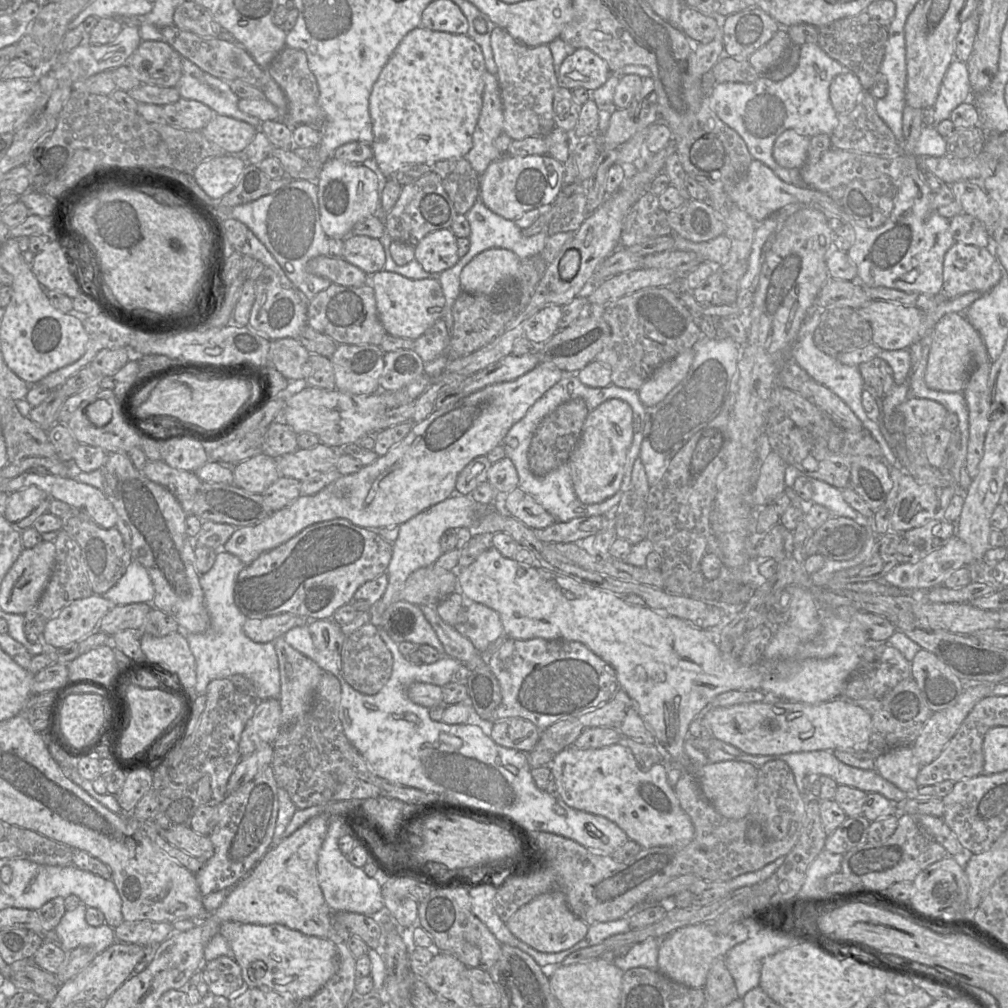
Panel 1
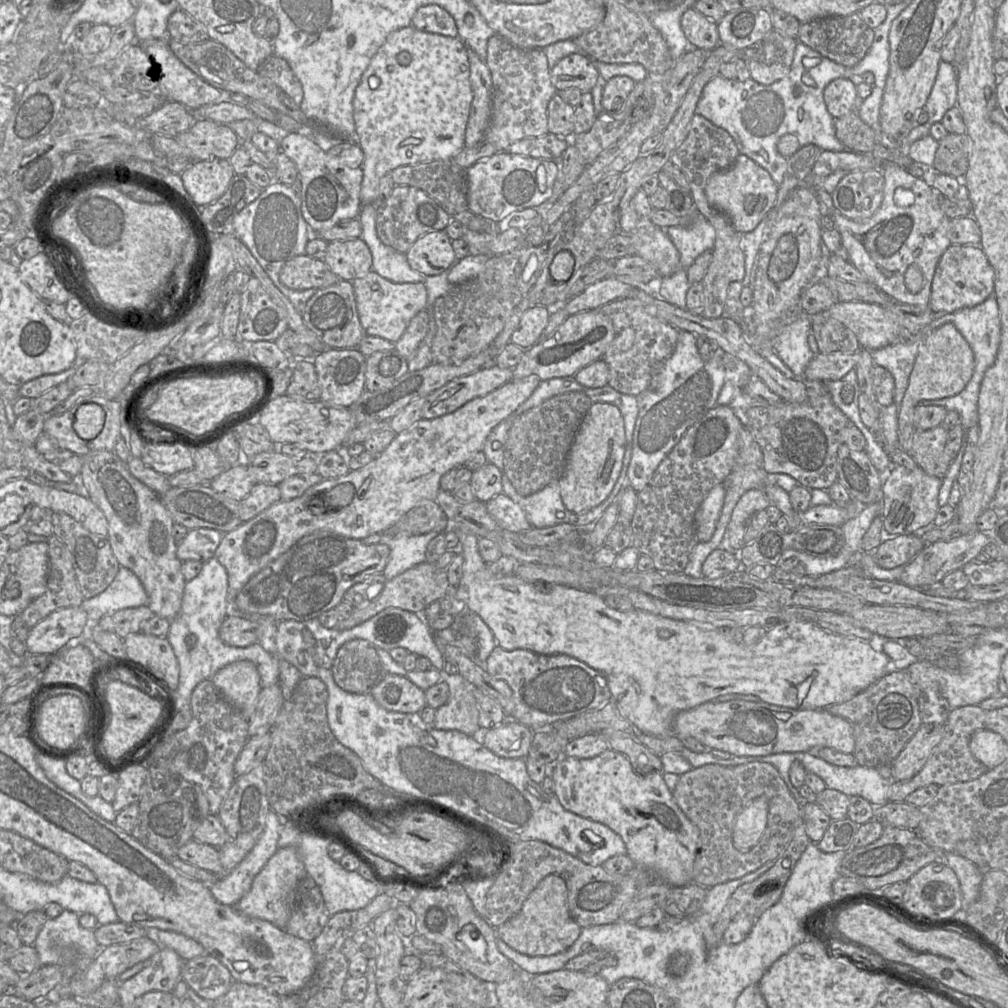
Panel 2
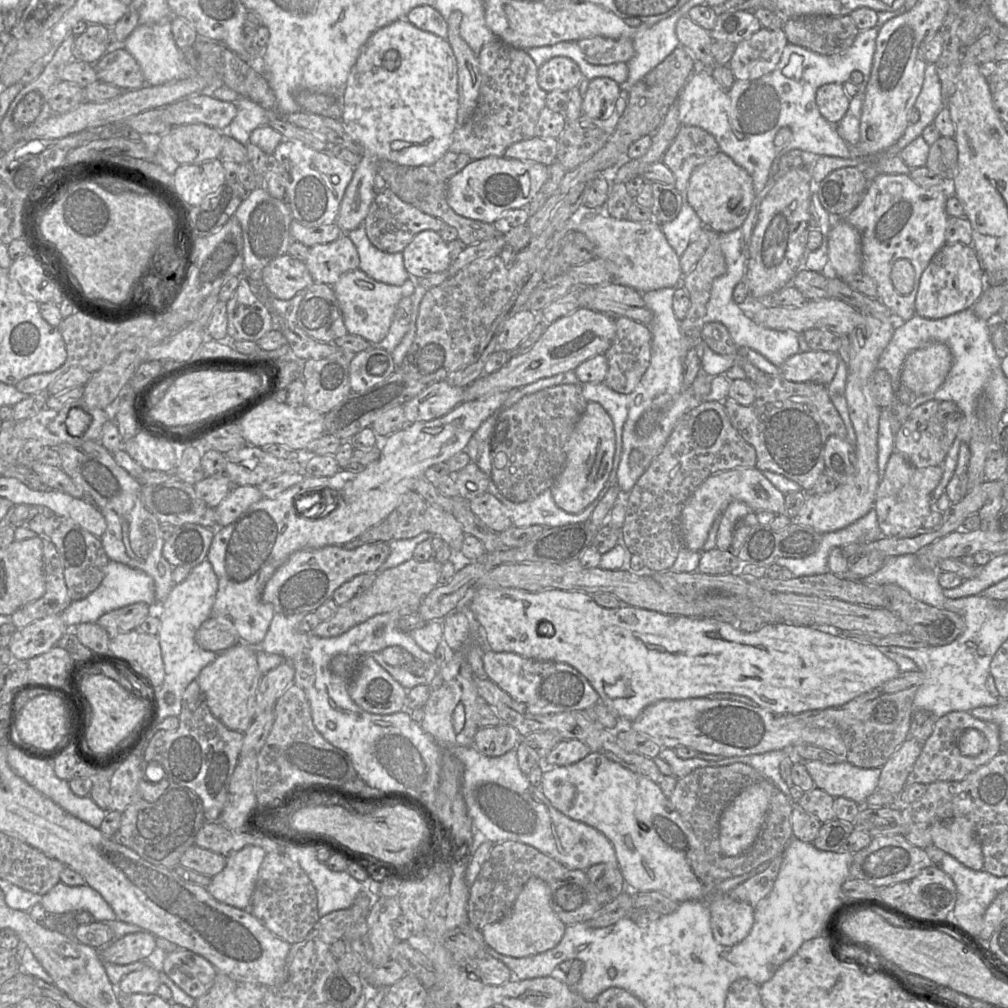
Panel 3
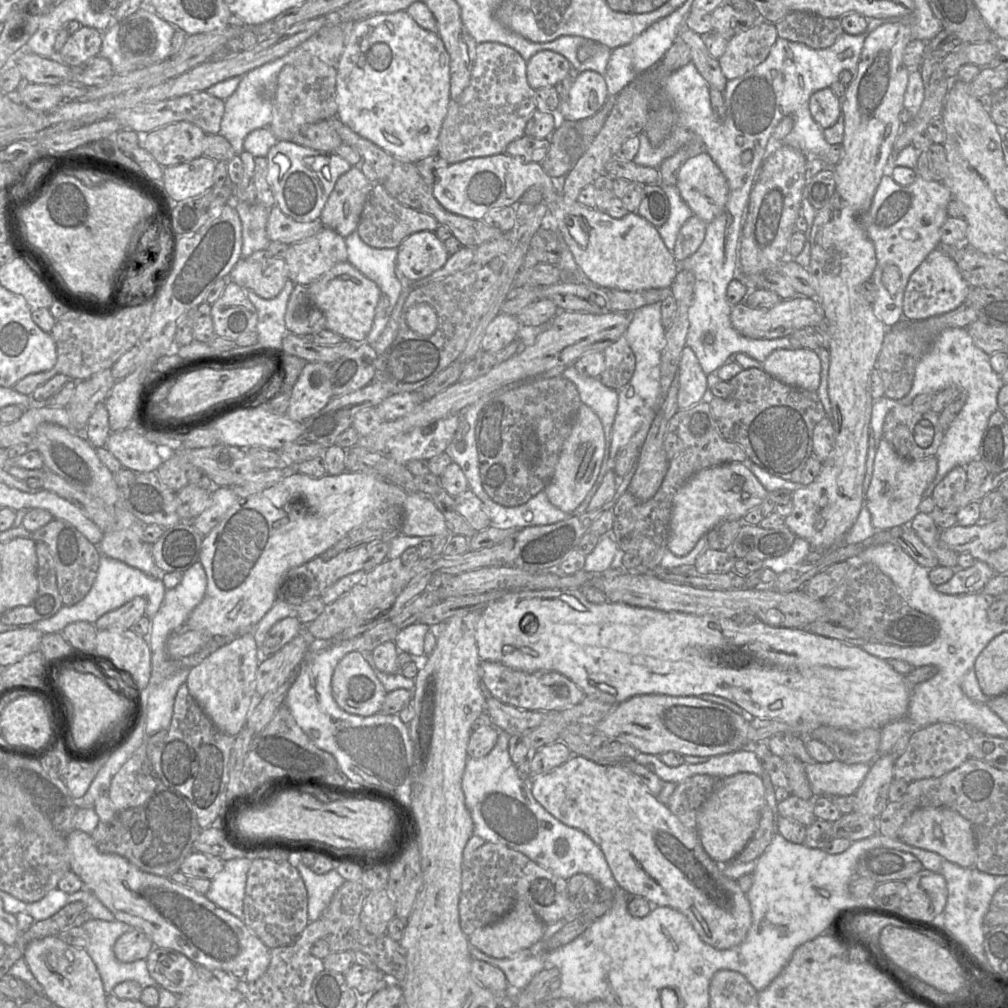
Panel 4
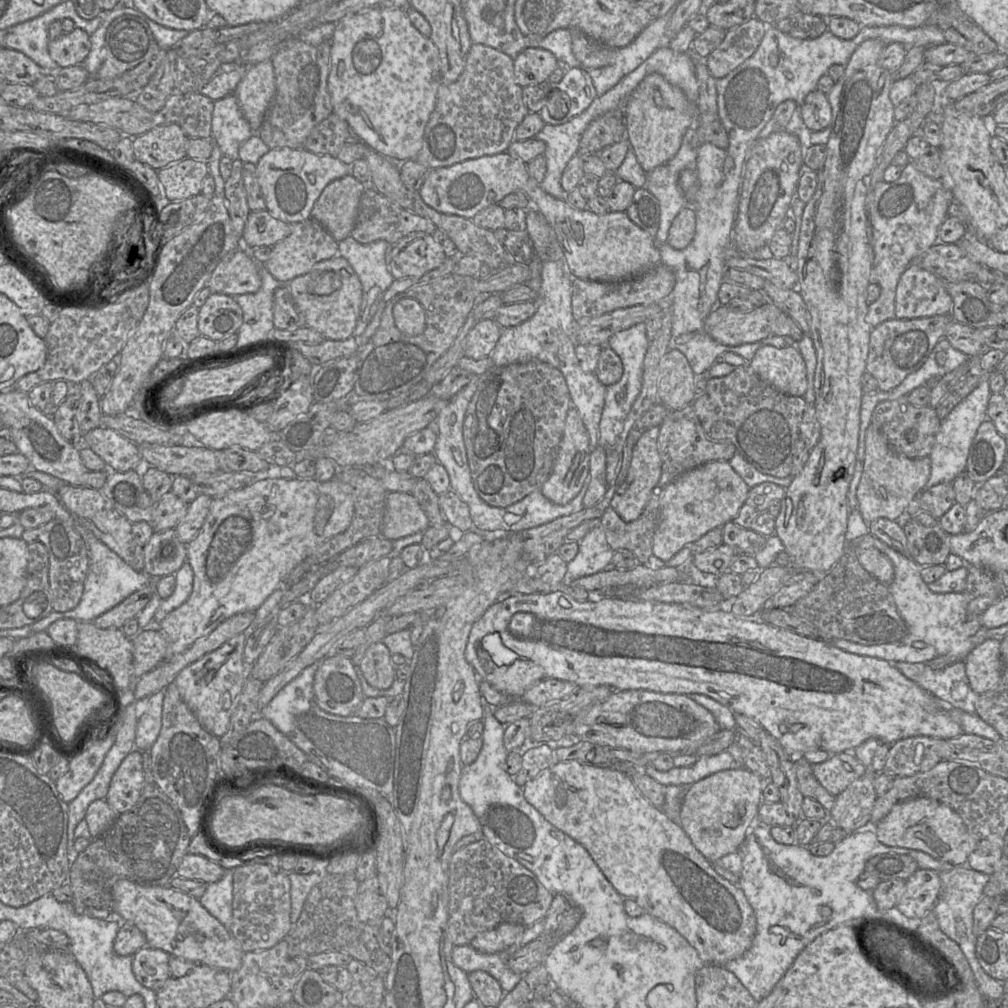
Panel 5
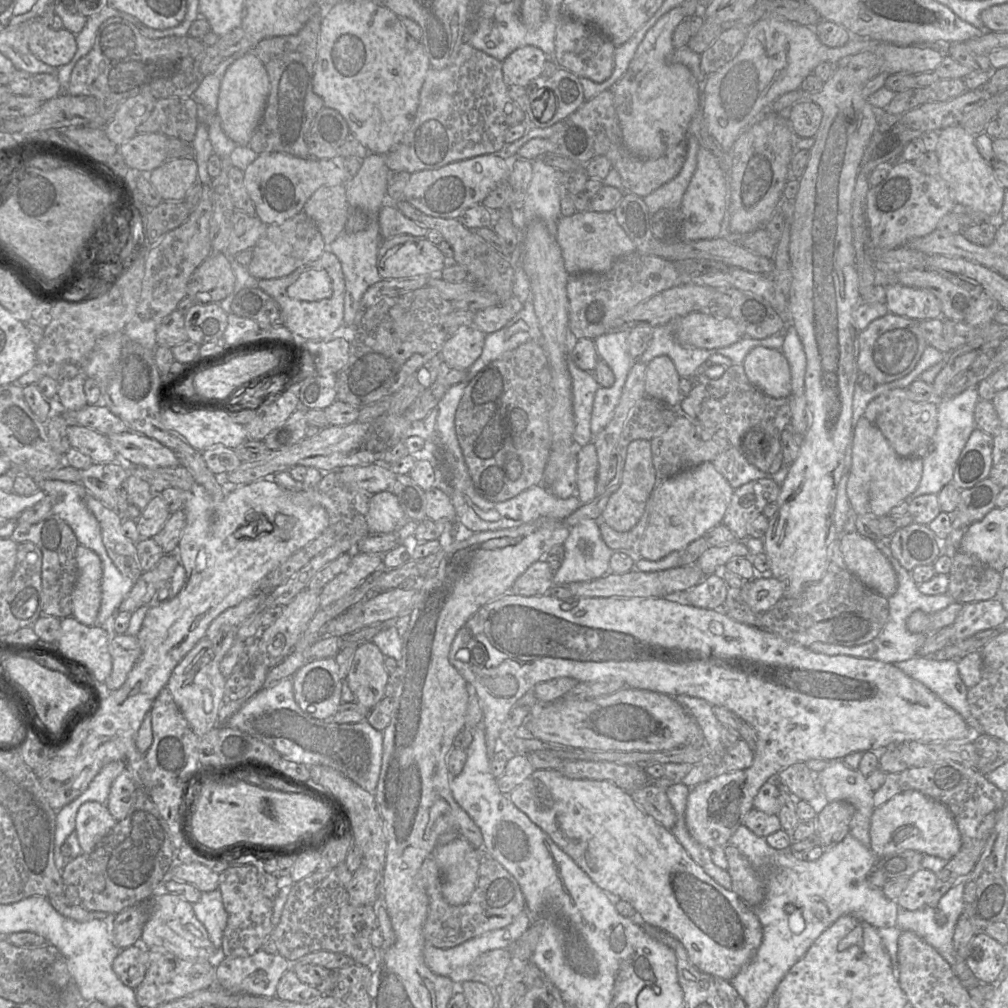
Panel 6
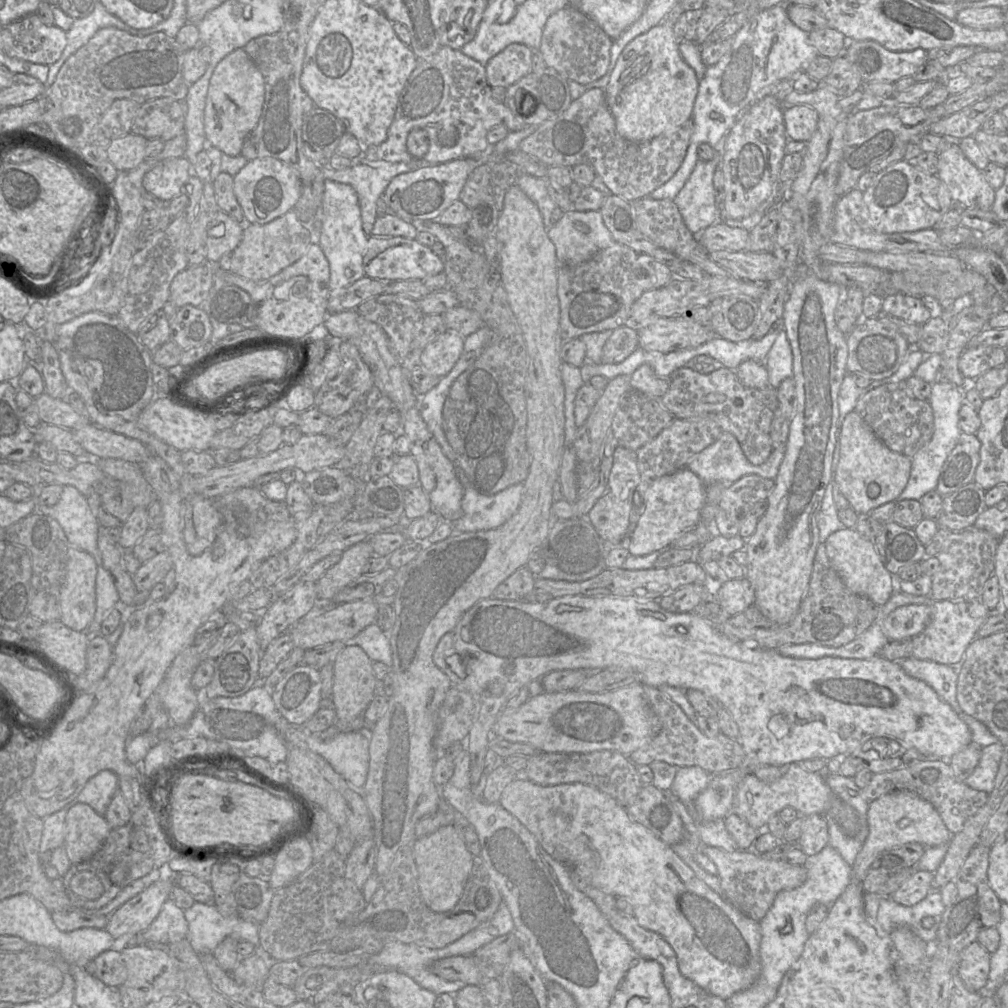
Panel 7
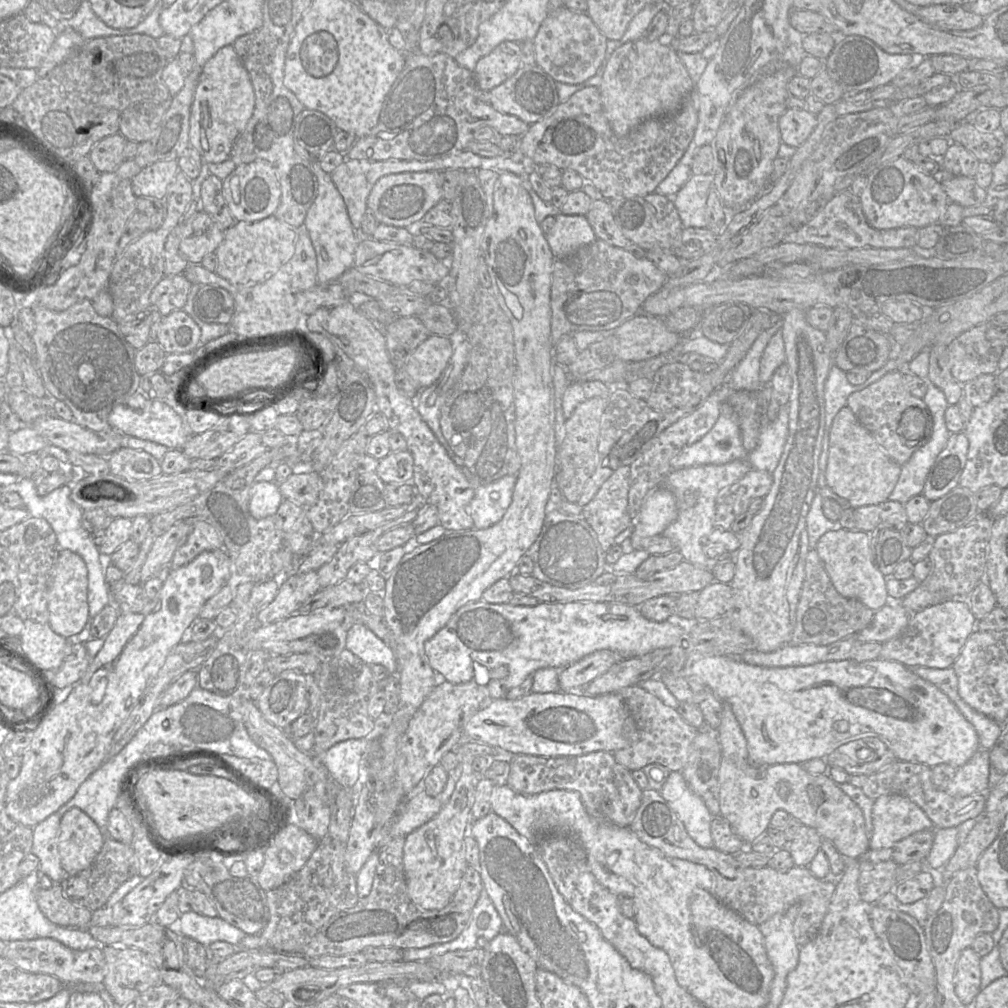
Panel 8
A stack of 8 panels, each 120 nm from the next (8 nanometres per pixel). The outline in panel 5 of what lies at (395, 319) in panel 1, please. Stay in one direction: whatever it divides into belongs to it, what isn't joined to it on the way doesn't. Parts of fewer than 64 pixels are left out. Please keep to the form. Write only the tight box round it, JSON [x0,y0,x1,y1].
[282,255,363,340]

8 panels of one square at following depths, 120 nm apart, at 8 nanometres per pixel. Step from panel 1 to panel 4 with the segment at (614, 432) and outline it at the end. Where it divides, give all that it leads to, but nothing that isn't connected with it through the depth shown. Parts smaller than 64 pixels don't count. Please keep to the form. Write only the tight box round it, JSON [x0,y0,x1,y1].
[543,403,604,513]

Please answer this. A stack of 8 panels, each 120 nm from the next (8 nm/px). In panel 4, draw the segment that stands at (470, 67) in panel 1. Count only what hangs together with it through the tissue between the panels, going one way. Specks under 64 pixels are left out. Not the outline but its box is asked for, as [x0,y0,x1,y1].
[319,11,450,238]

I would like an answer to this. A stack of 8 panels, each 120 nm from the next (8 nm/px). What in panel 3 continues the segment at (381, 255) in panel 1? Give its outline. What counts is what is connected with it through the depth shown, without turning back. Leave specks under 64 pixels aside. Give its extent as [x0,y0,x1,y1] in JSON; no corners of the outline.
[304,235,360,285]

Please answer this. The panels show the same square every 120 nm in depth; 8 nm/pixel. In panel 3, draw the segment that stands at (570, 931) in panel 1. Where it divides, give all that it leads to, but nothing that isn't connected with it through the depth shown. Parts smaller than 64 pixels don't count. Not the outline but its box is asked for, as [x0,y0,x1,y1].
[481,878,567,958]

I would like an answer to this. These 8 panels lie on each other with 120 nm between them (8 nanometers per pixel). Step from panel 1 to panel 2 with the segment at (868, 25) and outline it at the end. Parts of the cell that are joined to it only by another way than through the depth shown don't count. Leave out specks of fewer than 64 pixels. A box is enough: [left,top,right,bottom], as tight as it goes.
[796,12,874,67]

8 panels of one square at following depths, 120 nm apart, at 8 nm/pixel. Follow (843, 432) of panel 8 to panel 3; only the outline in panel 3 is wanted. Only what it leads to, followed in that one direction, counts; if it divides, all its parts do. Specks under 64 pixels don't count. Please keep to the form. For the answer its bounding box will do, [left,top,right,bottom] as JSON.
[874,450,943,536]

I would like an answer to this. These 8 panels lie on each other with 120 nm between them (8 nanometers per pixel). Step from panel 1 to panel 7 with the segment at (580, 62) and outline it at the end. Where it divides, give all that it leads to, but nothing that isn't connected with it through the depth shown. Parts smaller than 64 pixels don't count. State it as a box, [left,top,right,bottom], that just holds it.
[485,43,533,88]

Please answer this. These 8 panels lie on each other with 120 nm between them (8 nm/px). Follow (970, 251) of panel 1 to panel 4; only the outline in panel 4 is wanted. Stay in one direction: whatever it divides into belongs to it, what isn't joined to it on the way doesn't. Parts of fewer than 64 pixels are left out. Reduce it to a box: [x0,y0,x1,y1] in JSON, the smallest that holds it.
[903,248,971,321]

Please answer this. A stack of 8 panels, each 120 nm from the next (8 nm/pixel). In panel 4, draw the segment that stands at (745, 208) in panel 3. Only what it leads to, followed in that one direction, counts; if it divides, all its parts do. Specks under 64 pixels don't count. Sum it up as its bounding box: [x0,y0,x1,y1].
[676,152,729,224]

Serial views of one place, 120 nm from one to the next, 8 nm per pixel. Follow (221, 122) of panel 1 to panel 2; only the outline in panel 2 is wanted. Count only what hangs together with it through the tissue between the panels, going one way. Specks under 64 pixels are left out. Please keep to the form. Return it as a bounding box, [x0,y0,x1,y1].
[174,119,240,161]

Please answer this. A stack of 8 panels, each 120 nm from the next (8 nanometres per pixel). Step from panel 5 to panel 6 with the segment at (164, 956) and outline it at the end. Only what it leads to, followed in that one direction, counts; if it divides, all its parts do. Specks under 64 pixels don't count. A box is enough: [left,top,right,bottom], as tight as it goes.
[112,944,149,989]

